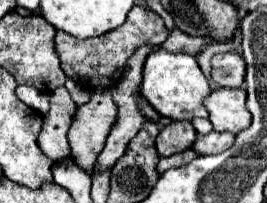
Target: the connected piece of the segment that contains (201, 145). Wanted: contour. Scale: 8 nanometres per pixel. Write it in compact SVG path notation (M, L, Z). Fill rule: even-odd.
M209 132L207 136L199 136L193 144L193 150L199 154L219 154L227 148L231 148L235 142L235 136L231 132Z

